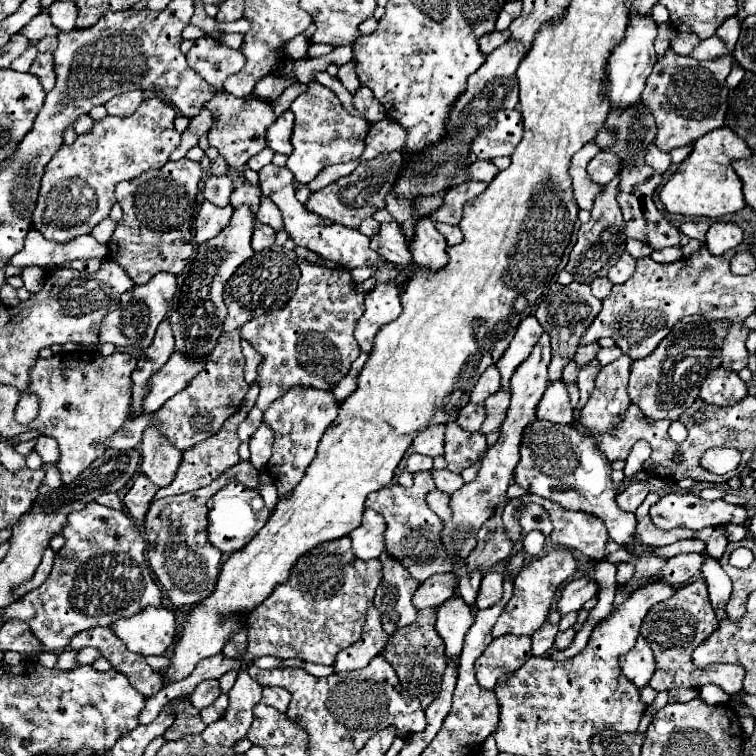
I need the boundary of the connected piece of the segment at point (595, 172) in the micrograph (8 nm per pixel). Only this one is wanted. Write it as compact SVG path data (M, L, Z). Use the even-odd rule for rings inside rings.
M599 152L587 164L587 174L595 184L601 184L601 186L607 184L617 174L617 156L613 156L609 152Z

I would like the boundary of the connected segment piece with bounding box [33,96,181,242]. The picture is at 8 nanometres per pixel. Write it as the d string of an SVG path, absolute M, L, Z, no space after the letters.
M153 96L143 100L131 116L107 116L95 122L89 134L77 136L71 146L63 144L45 168L33 212L33 228L53 242L69 242L81 234L91 234L117 202L117 182L133 180L147 170L159 170L169 160L169 154L177 148L181 138L173 126L175 118L175 108Z

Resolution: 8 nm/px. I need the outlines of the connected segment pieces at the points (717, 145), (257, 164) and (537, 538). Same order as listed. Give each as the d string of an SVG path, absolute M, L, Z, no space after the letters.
M727 126L717 128L693 144L693 152L681 162L679 170L661 188L659 198L671 214L685 216L709 216L719 218L725 214L739 212L745 206L741 192L741 178L735 174L731 160L751 156L751 148Z
M265 146L259 154L255 154L249 162L247 162L247 166L251 168L251 170L255 170L255 172L259 172L263 166L267 166L267 164L271 164L271 160L273 160L273 150L269 148L269 146Z
M531 532L531 534L525 534L523 538L523 548L529 556L537 556L545 546L545 536L541 536L541 532Z

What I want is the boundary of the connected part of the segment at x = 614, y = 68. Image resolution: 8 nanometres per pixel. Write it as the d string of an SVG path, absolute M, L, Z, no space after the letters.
M633 12L627 32L625 32L625 40L613 50L609 64L607 64L609 100L611 100L613 108L625 108L625 106L637 104L637 100L641 100L645 80L649 78L653 64L657 62L657 54L653 50L655 38L657 38L657 22L651 18L651 14L637 16L637 12Z

